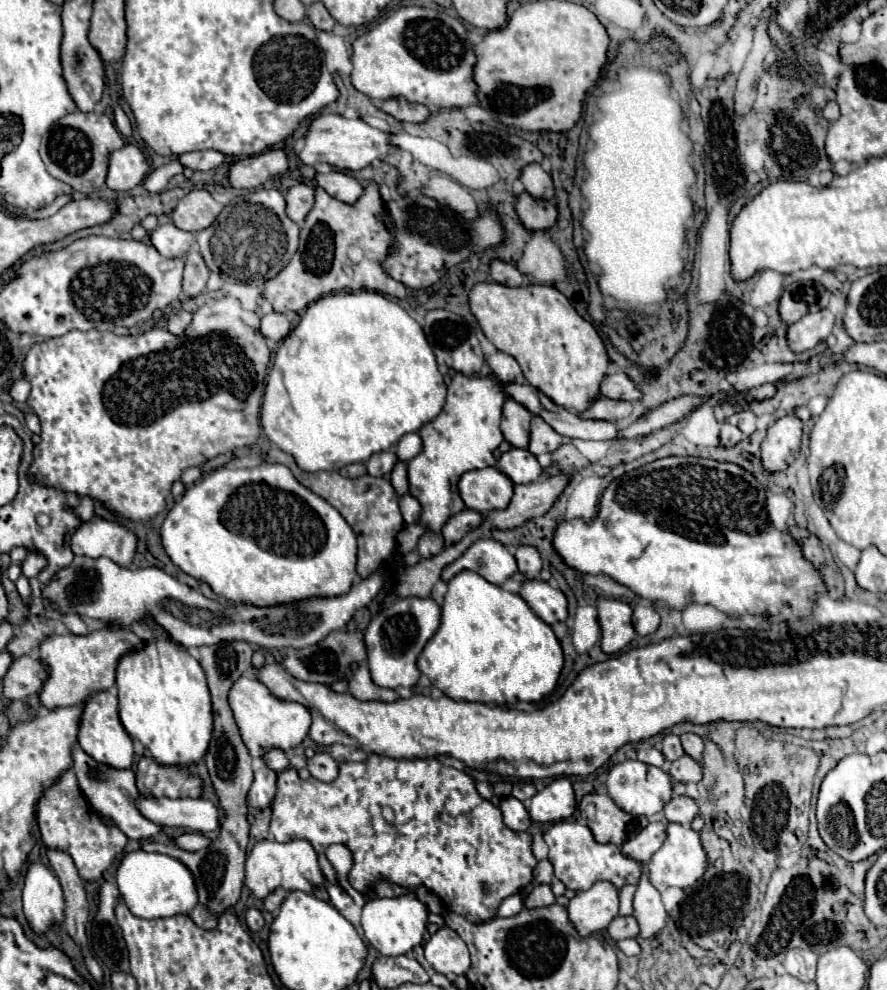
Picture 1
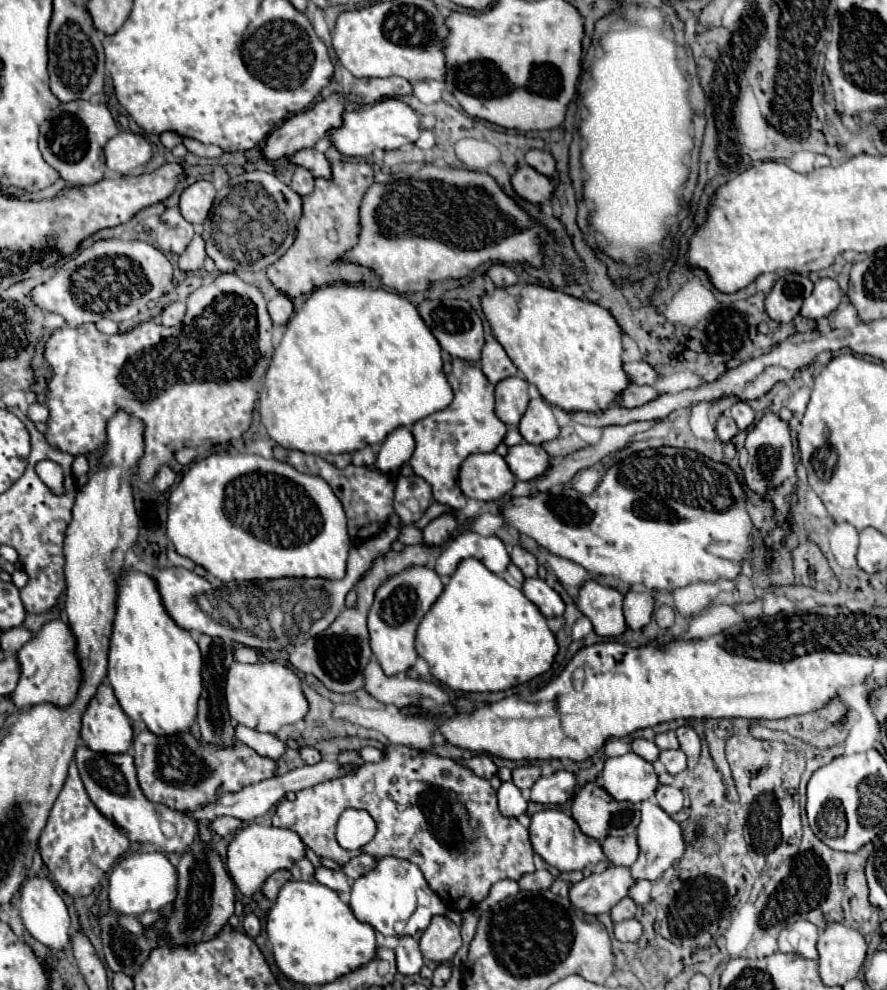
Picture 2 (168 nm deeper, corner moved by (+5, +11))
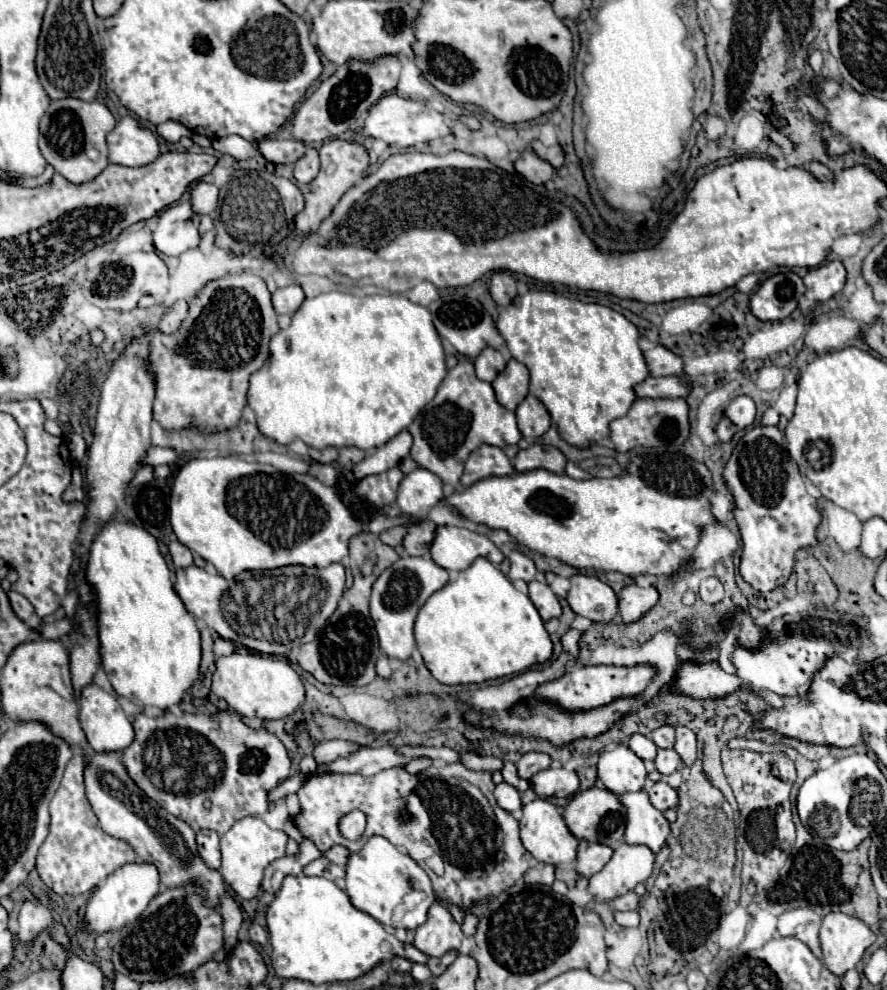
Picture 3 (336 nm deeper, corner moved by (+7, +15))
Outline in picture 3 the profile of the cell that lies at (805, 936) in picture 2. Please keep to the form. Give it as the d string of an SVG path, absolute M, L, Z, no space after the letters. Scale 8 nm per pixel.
M795 908L789 912L783 912L779 916L779 934L781 936L793 936L801 940L803 944L809 946L809 950L821 958L821 946L819 946L819 926L821 926L821 916L817 916L809 908Z

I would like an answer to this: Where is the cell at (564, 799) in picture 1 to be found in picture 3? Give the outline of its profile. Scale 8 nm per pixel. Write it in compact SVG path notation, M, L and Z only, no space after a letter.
M547 768L531 778L531 788L541 798L551 798L551 796L567 798L579 790L579 778L575 772L569 772L565 768Z

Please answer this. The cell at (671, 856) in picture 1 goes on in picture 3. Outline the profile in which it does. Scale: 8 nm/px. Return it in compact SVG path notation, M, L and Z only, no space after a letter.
M639 790L639 792L627 792L619 796L619 800L627 806L627 830L625 830L625 840L627 844L643 844L651 848L653 854L657 854L665 844L671 834L671 824L659 812L649 796Z

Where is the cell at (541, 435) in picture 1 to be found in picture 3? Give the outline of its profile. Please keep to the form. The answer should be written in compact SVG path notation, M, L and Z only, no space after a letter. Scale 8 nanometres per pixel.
M529 394L515 410L517 414L517 426L519 432L527 438L527 440L537 440L539 436L543 436L549 426L551 426L551 416L547 412L547 408L541 404L541 400L537 400L533 394Z

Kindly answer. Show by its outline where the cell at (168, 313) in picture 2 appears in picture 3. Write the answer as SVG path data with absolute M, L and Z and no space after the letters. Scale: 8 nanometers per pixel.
M177 300L175 304L167 306L165 314L159 320L159 330L161 332L175 332L181 326L181 322L185 320L185 316L187 316L187 302Z

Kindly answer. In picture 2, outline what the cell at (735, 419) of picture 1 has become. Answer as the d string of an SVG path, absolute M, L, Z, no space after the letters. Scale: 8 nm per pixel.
M735 402L731 406L731 416L733 416L735 424L739 426L739 430L747 430L755 420L755 412L751 410L751 406L747 402Z

